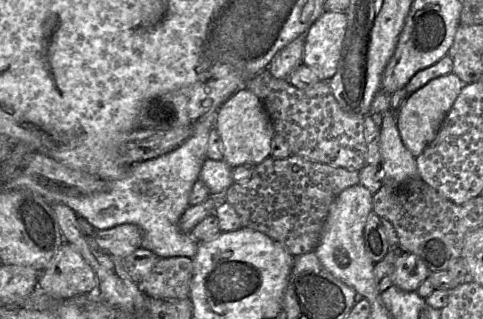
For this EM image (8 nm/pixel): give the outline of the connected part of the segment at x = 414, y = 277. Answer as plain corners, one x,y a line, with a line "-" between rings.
401,252
395,261
392,284
403,291
416,291
428,275
426,265
418,256

